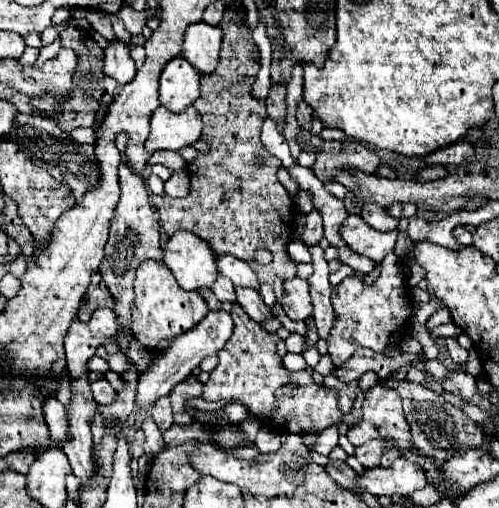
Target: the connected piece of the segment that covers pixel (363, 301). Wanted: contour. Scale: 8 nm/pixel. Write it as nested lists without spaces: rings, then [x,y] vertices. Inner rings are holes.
[[[393,251],[379,263],[379,267],[381,273],[371,285],[363,281],[363,273],[353,273],[331,289],[335,323],[331,327],[327,345],[335,367],[341,367],[361,347],[383,353],[393,335],[407,327],[411,317],[411,299],[405,283],[405,269]]]

